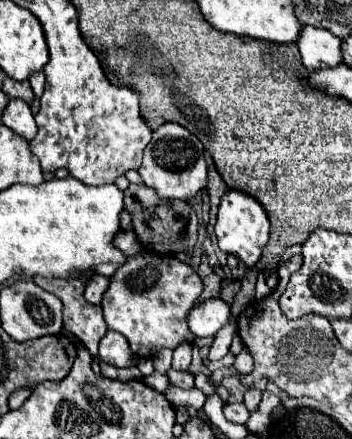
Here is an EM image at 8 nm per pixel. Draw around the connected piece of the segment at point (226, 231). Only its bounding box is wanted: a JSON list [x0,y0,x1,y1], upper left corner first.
[216,190,270,270]

